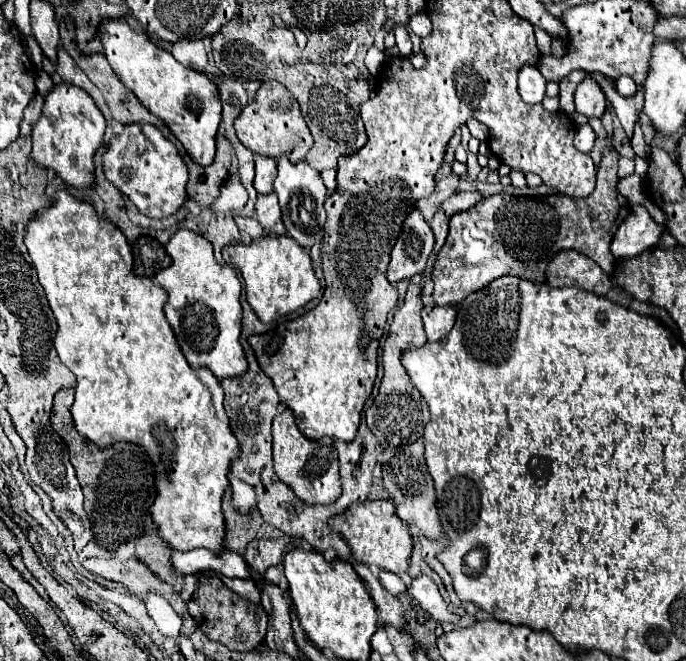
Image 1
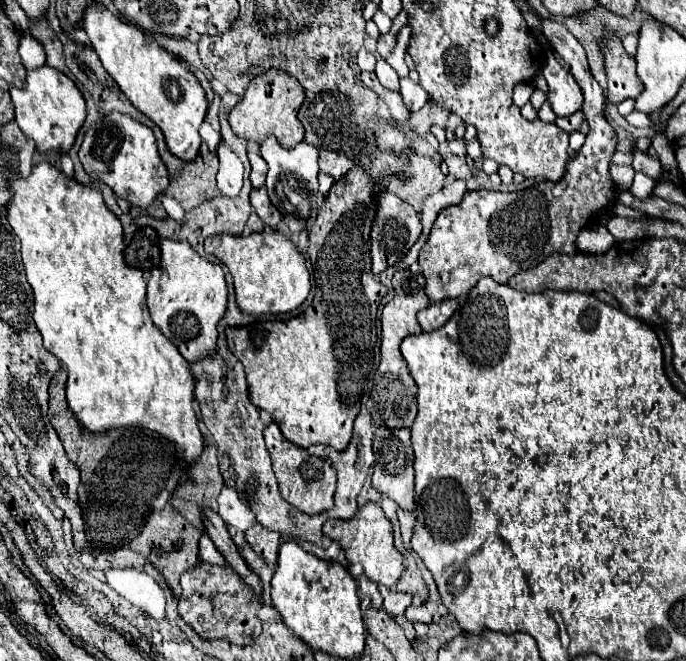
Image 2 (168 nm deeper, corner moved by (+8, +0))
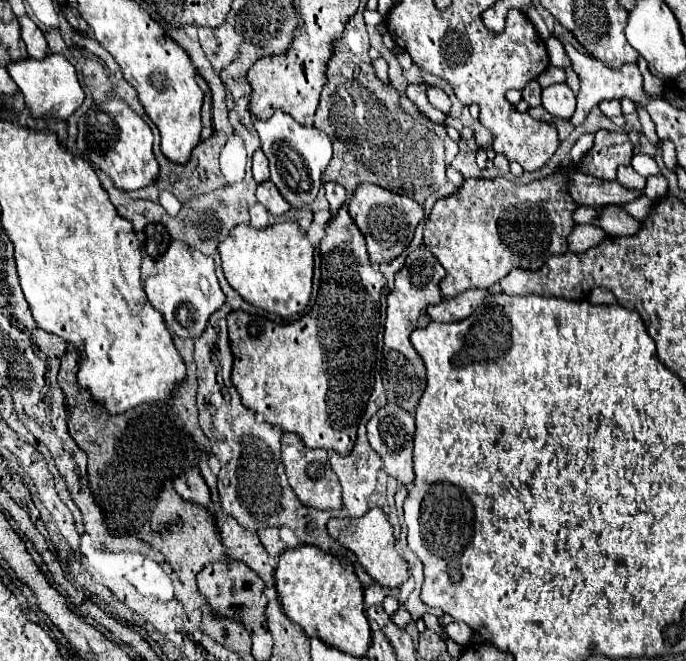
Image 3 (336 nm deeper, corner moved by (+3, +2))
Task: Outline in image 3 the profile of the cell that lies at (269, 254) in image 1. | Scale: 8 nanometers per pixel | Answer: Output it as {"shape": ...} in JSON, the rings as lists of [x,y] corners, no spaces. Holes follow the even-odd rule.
{"shape":[[[286,221],[278,225],[270,225],[264,229],[254,229],[250,225],[238,225],[230,231],[230,235],[218,245],[218,253],[222,257],[222,269],[230,287],[250,305],[260,307],[268,313],[276,313],[278,317],[292,317],[306,309],[312,291],[312,269],[314,269],[314,247],[306,239],[306,235],[298,229],[296,223]]]}

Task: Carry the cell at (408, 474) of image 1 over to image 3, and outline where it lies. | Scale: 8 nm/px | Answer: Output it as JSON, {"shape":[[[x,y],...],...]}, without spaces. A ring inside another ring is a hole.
{"shape":[[[388,403],[368,421],[368,441],[372,449],[382,457],[384,469],[388,475],[398,479],[404,487],[412,487],[414,481],[414,463],[412,463],[412,437],[414,437],[414,417],[404,409]]]}

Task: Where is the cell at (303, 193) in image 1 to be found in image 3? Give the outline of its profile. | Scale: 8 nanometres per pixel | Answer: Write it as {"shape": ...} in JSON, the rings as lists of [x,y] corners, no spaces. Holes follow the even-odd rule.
{"shape":[[[276,111],[266,121],[254,121],[254,127],[260,135],[262,151],[270,161],[270,181],[278,187],[280,195],[292,205],[292,209],[308,207],[316,199],[322,187],[322,173],[332,159],[330,137],[316,127],[302,127],[282,111]]]}

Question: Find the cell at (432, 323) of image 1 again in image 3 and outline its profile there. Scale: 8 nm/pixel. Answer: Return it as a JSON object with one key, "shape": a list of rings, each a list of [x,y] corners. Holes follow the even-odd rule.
{"shape":[[[468,289],[452,299],[442,299],[438,305],[428,307],[428,315],[438,323],[452,323],[472,315],[472,311],[484,303],[488,297],[488,289]]]}

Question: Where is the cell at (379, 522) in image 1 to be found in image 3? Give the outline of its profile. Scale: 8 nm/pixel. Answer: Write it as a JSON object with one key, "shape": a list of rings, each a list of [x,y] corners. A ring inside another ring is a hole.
{"shape":[[[380,507],[370,509],[366,515],[358,517],[358,519],[330,519],[328,523],[328,533],[346,549],[350,549],[358,563],[366,569],[366,573],[378,581],[382,587],[392,589],[392,587],[400,587],[408,577],[408,563],[396,553],[394,549],[394,533],[392,533],[392,525],[386,519],[386,513]]]}

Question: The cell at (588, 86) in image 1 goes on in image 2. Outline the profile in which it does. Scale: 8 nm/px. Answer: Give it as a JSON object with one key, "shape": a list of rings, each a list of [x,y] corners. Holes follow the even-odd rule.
{"shape":[[[547,51],[545,55],[545,65],[541,73],[547,79],[547,85],[549,85],[547,99],[557,117],[567,117],[581,109],[583,97],[581,97],[581,89],[577,87],[577,81],[573,81],[573,75],[565,71],[557,63],[557,59],[553,59],[551,51]]]}

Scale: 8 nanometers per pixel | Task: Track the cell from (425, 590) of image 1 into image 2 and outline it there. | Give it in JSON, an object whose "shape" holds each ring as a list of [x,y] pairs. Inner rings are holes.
{"shape":[[[411,605],[407,611],[405,611],[405,617],[409,619],[409,621],[421,621],[421,623],[431,623],[431,615],[429,615],[429,611],[425,609],[425,605]]]}

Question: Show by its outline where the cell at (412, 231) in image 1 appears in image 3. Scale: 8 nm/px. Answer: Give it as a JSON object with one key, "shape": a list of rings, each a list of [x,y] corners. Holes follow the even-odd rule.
{"shape":[[[362,183],[354,191],[352,199],[348,201],[348,211],[358,229],[366,235],[366,245],[372,265],[394,261],[410,245],[416,225],[424,219],[424,209],[414,199],[382,189],[372,183]]]}

